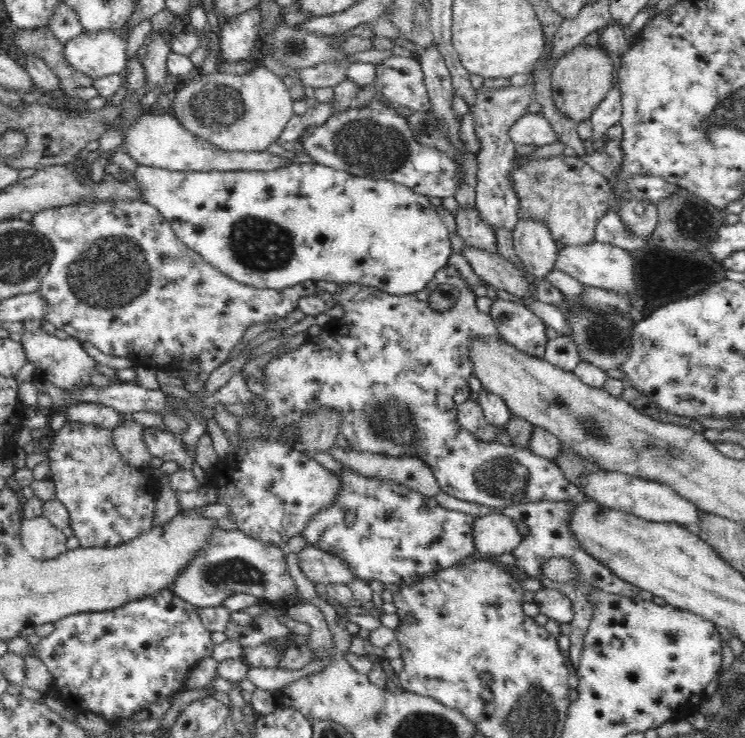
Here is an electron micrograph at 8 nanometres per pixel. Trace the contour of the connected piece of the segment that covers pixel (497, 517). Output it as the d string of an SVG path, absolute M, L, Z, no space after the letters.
M502 513L477 518L474 523L474 542L485 558L494 559L503 554L514 554L524 536L517 523Z

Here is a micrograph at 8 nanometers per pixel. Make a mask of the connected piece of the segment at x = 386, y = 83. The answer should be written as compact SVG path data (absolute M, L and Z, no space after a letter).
M391 55L376 69L376 90L380 95L411 111L430 111L421 64L414 57Z

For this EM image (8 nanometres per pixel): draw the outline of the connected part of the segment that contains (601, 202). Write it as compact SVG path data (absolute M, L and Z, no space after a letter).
M560 154L560 156L543 159L527 159L526 157L514 156L512 170L508 176L519 198L518 219L532 220L546 225L554 241L564 244L564 247L579 247L596 241L597 224L611 211L609 197L613 188L608 184L608 179L576 155Z

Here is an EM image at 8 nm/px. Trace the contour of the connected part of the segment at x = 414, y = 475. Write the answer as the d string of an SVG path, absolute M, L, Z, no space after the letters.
M336 445L330 449L334 460L342 462L368 478L380 479L384 482L396 482L427 497L435 497L441 493L432 469L418 457L386 457L366 452L348 452Z

